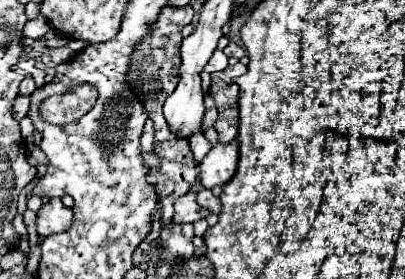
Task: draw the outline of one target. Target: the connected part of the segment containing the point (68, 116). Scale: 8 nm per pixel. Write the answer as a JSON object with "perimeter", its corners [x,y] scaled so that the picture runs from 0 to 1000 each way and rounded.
{"perimeter":[[[202,301],[178,319],[168,337],[128,344],[104,366],[99,409],[123,444],[168,444],[198,430],[207,409],[227,394],[237,373],[242,330],[222,301]]]}

